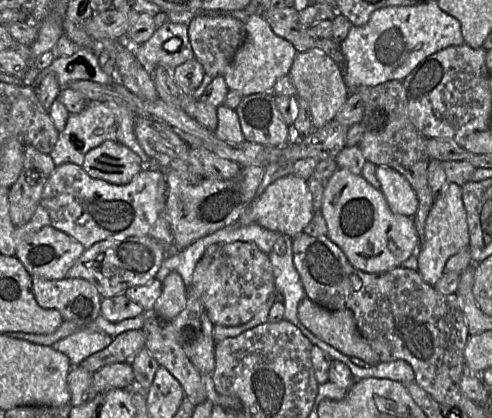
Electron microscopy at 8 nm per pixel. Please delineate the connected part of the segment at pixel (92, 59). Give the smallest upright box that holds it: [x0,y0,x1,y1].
[39,48,119,88]

